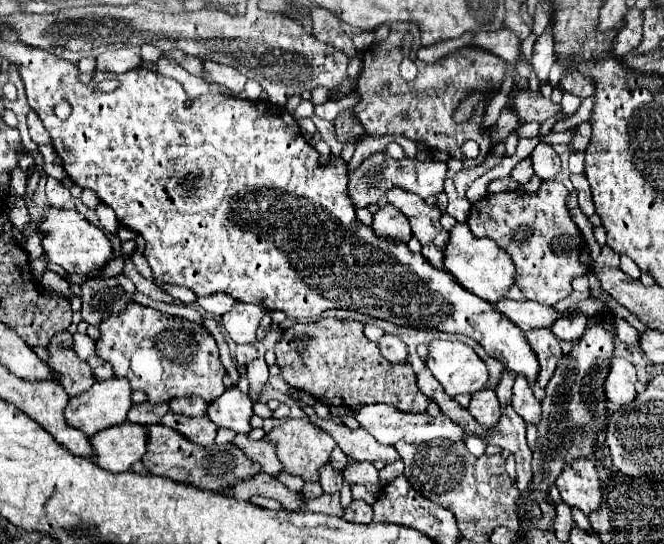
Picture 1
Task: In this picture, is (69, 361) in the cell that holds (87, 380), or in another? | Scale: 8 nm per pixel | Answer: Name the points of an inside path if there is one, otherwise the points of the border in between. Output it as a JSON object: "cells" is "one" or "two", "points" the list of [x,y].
{"cells":"one","points":[[74,375]]}

